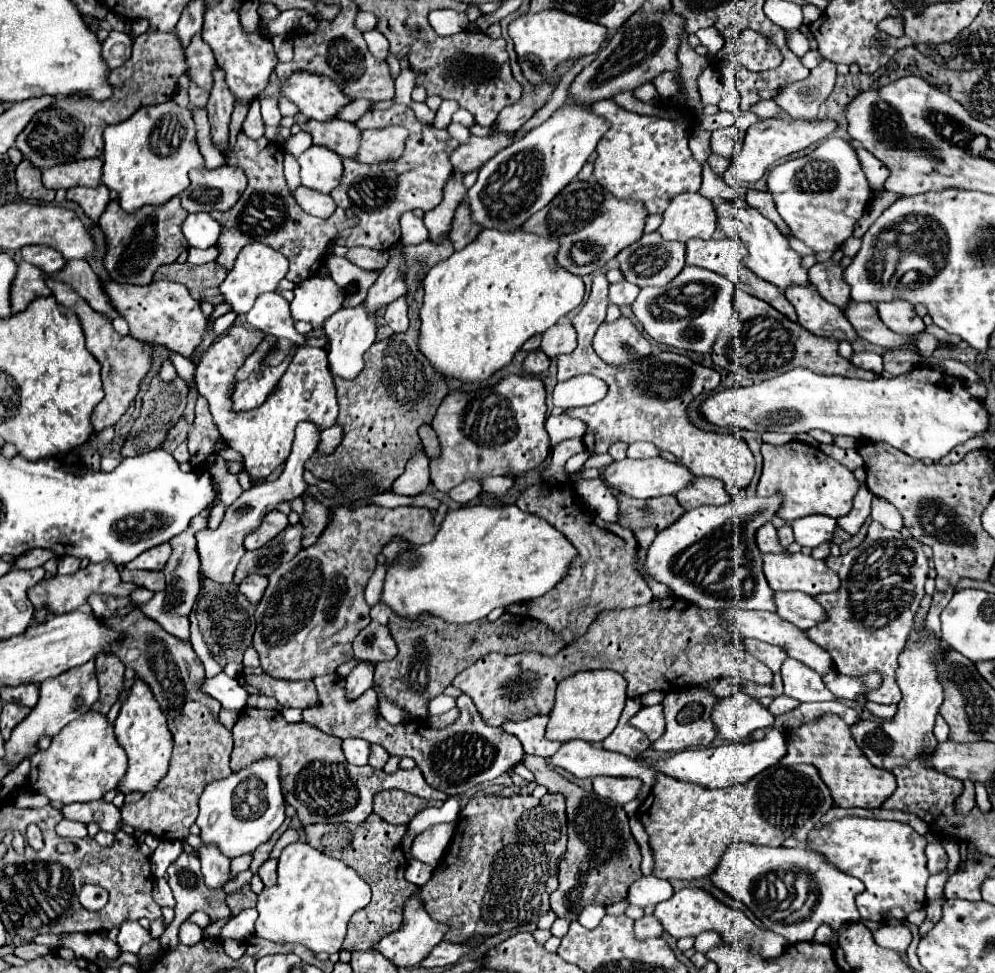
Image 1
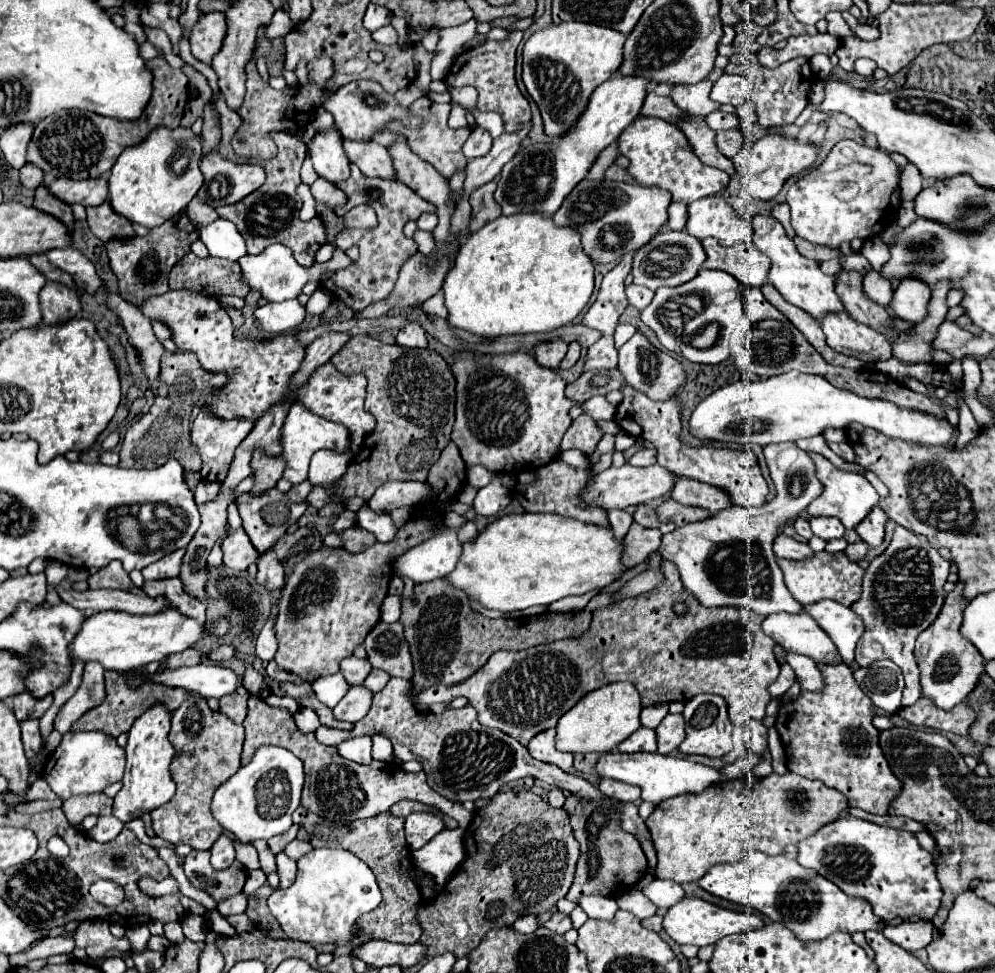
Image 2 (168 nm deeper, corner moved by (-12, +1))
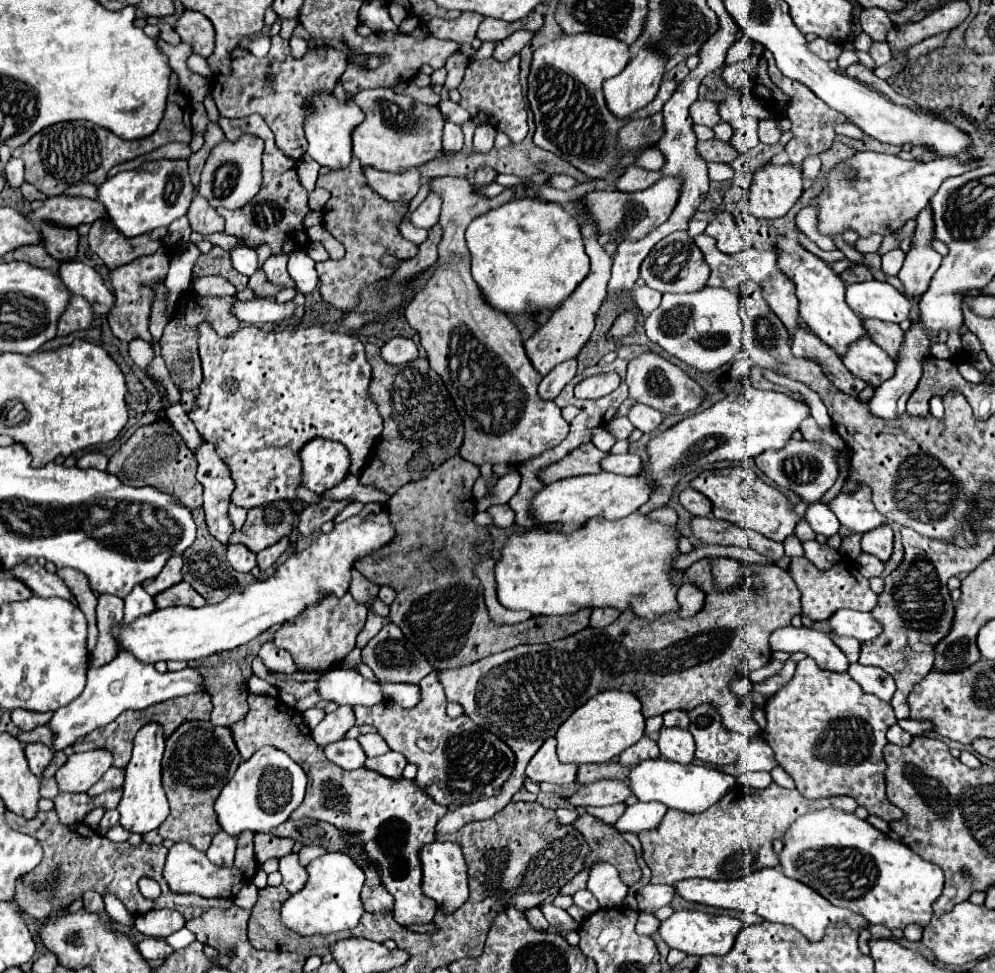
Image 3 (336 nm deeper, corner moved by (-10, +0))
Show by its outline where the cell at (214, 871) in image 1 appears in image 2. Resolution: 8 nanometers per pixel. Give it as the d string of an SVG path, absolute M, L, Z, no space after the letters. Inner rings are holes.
M223 834L217 838L217 842L211 848L211 866L215 870L225 870L233 864L235 860L235 846L233 846L233 838Z

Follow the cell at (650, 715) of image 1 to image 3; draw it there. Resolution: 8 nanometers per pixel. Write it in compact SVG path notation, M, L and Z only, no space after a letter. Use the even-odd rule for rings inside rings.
M667 727L659 731L659 749L661 755L669 761L677 763L691 763L695 759L695 743L687 729L681 727Z

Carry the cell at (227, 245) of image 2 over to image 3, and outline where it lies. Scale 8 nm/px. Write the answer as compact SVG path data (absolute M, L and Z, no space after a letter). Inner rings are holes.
M237 245L237 247L233 247L229 251L229 255L231 255L233 267L239 273L243 273L247 277L251 277L255 273L255 269L257 269L257 253L253 249L249 249L245 245Z

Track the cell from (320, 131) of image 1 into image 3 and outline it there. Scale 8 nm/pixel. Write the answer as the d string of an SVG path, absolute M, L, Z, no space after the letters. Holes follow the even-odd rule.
M361 167L361 169L363 175L367 177L369 187L375 189L387 201L411 201L421 187L421 175L417 169L399 173L371 171L371 167Z

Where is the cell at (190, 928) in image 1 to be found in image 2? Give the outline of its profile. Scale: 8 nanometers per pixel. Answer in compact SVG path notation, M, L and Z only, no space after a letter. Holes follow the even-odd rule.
M187 914L181 924L183 924L185 936L189 940L193 940L193 942L203 942L205 936L207 936L207 932L209 932L205 920L201 916L195 916L195 914Z

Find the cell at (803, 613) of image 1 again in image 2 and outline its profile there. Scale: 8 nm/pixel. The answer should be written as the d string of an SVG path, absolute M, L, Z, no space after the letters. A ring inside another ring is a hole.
M821 600L803 610L809 612L815 618L815 622L829 634L833 644L839 648L843 662L851 664L851 660L855 658L855 644L865 632L863 620L857 614L853 614L851 608L835 600Z

